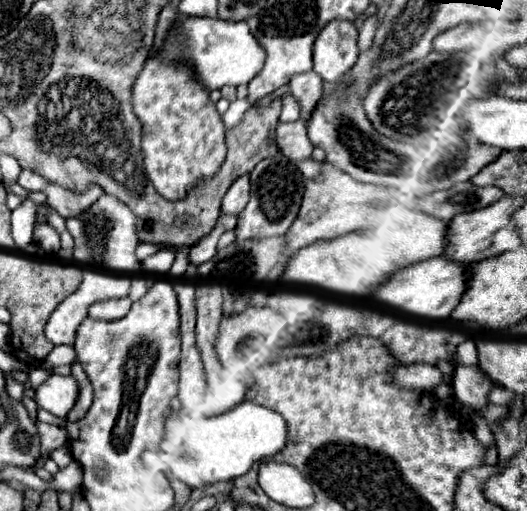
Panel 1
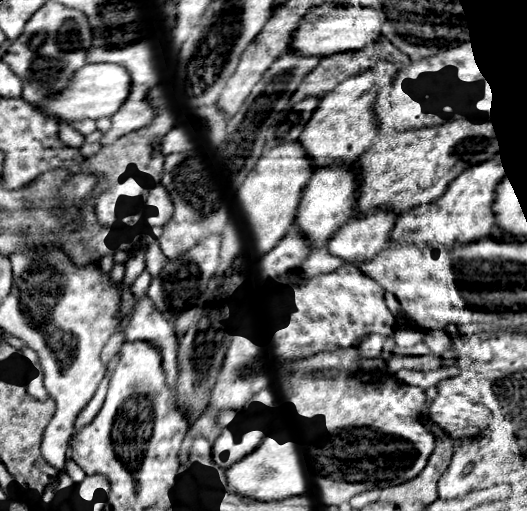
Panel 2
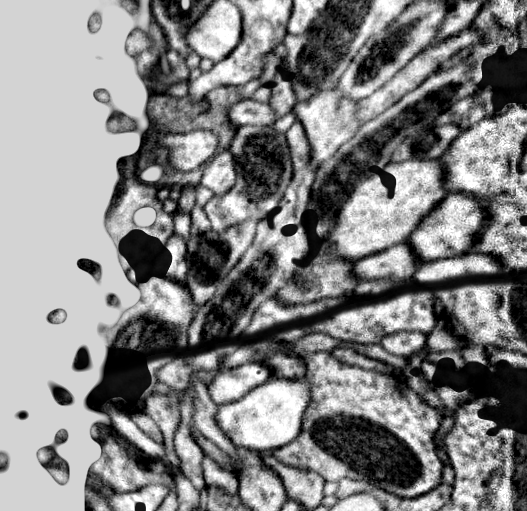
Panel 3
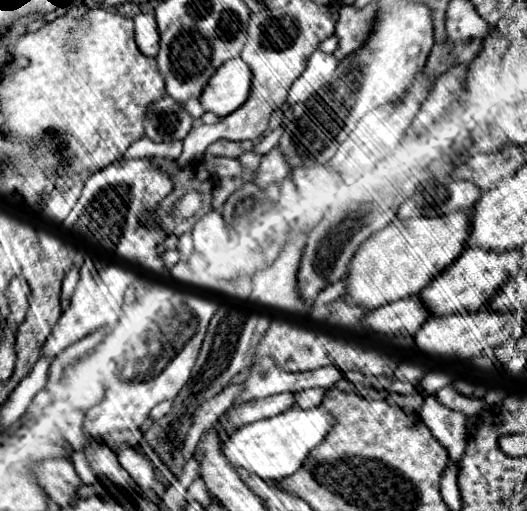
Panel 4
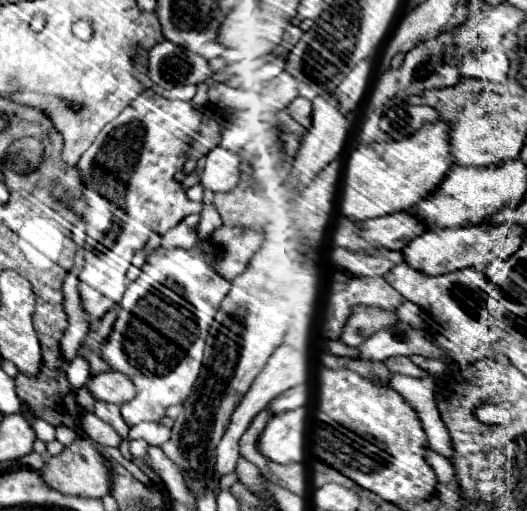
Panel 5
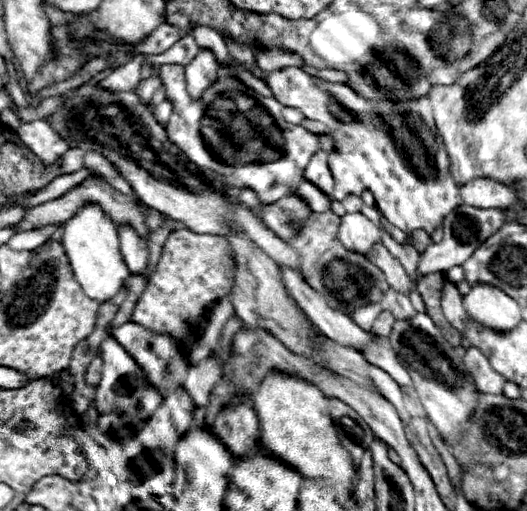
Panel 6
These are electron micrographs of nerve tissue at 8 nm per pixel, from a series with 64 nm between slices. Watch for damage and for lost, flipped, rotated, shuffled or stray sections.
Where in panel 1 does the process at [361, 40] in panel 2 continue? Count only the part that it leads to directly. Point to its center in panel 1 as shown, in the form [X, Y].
[504, 124]

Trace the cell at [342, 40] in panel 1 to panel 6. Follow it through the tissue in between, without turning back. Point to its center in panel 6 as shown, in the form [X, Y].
[486, 380]

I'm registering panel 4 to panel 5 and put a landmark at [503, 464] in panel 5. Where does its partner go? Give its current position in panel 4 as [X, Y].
[512, 506]

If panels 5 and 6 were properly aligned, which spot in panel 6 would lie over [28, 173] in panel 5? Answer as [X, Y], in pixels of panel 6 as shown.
[431, 36]

